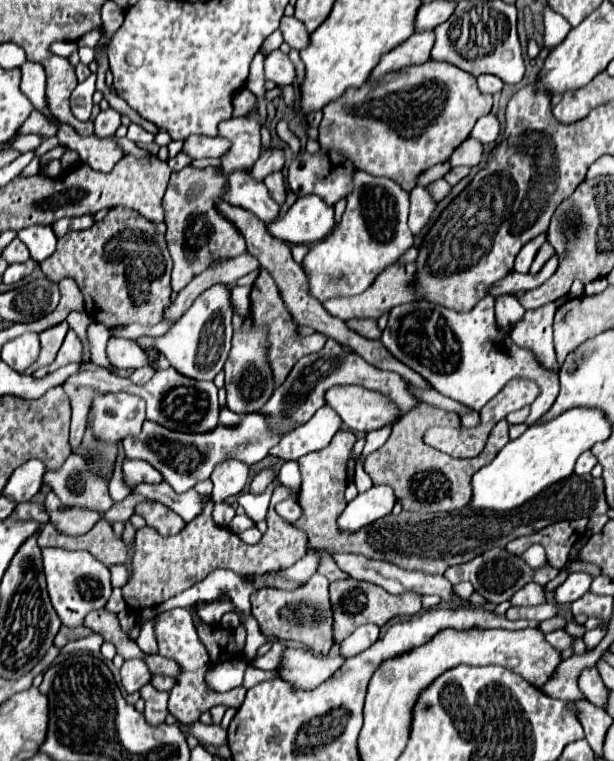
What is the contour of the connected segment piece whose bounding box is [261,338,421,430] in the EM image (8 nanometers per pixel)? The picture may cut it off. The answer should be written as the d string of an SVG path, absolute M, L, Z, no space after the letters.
M329 338L329 342L323 346L323 350L301 358L293 366L287 380L279 388L275 388L273 396L261 408L261 412L267 414L271 422L277 422L277 428L281 428L281 430L285 430L293 424L305 424L315 414L315 410L325 404L325 398L323 398L325 392L337 384L357 384L367 390L381 392L387 398L393 398L393 402L397 402L397 406L401 406L401 416L407 414L409 410L413 410L413 406L421 404L421 400L411 392L405 378L401 378L393 372L387 372L387 370L383 372L383 370L373 368L357 352L351 352L351 350L347 352L347 348L339 346L335 340Z

